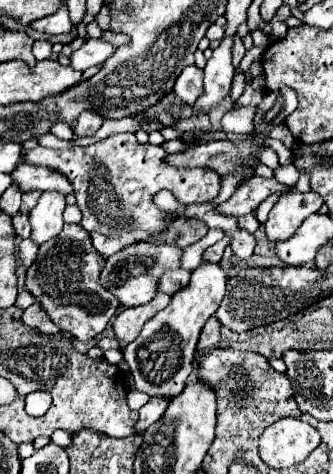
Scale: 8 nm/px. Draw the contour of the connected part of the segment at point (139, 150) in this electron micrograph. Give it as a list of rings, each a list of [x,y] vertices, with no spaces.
[[[117,133],[89,147],[75,147],[67,151],[55,151],[37,147],[23,151],[23,163],[33,163],[61,171],[73,183],[77,205],[83,213],[81,227],[91,235],[93,247],[109,257],[131,243],[139,243],[165,229],[165,217],[177,217],[165,213],[153,203],[153,195],[159,189],[169,189],[179,203],[205,203],[219,195],[221,177],[209,169],[177,169],[163,163],[165,151],[159,145],[139,143],[133,133]]]

